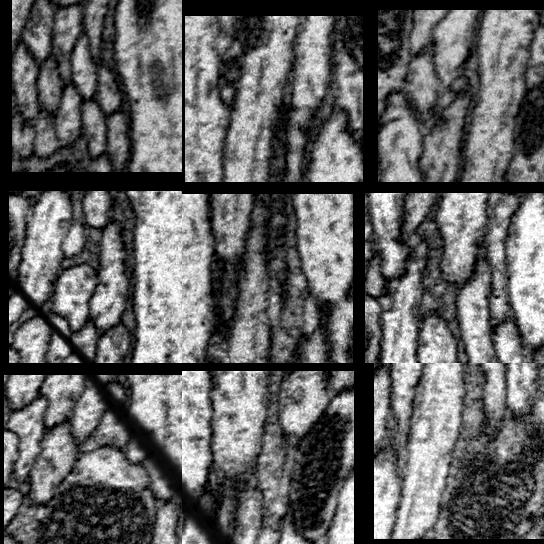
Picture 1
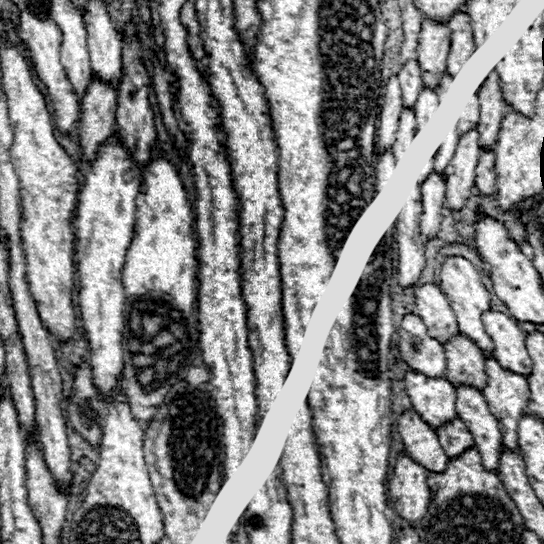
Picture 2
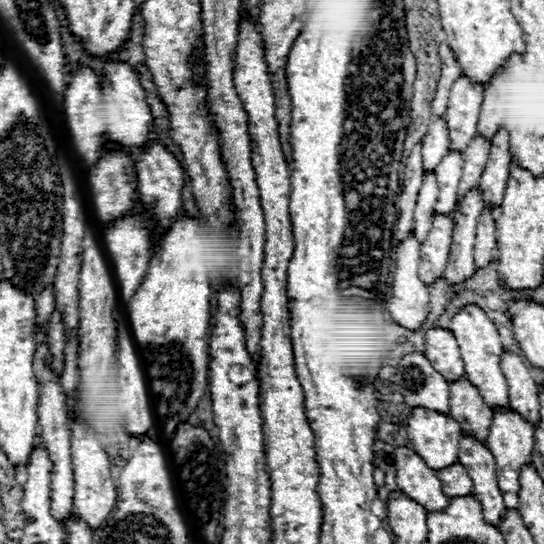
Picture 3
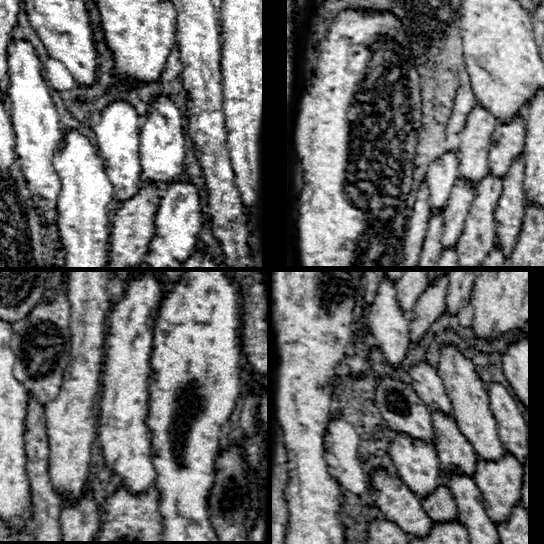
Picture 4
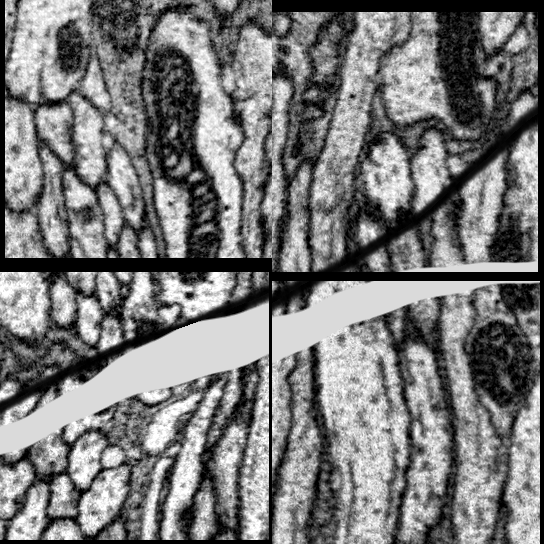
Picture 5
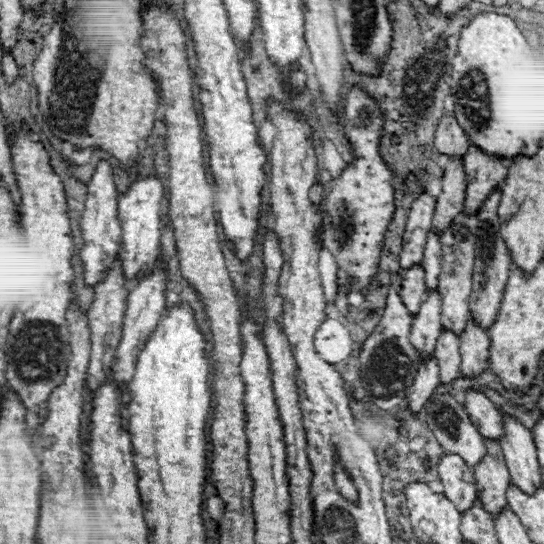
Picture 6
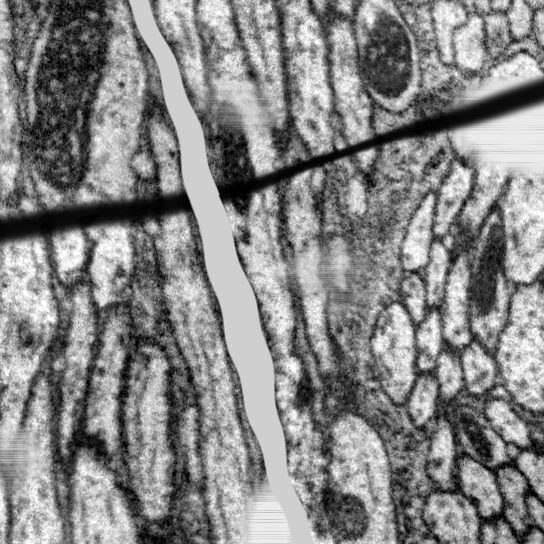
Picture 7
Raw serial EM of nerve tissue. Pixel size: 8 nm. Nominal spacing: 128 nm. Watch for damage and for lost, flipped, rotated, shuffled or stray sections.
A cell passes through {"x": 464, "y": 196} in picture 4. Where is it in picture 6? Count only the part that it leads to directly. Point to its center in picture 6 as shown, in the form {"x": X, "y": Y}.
{"x": 433, "y": 250}

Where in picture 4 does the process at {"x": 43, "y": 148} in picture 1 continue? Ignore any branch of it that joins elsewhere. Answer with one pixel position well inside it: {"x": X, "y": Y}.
{"x": 431, "y": 304}

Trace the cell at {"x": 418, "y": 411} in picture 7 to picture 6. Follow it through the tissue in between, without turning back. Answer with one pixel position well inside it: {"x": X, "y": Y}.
{"x": 429, "y": 372}

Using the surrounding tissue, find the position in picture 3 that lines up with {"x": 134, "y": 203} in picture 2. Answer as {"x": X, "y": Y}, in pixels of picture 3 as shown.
{"x": 156, "y": 229}

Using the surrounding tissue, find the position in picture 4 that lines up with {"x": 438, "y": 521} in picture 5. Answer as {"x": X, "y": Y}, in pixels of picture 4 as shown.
{"x": 108, "y": 505}

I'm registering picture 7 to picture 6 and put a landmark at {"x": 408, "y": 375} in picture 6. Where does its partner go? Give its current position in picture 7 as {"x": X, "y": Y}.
{"x": 417, "y": 359}

